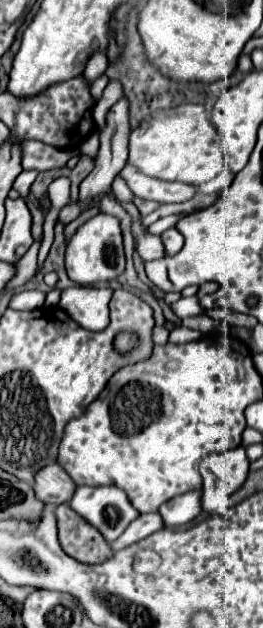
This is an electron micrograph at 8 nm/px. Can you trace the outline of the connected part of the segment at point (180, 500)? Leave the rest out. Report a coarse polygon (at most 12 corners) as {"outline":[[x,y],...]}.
{"outline":[[201,492],[165,502],[159,512],[167,528],[197,518]]}

